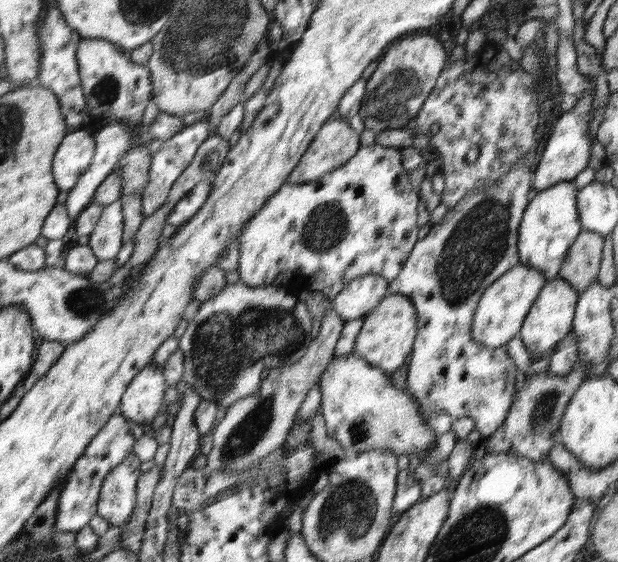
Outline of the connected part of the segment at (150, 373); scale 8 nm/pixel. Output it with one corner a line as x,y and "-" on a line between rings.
156,364
145,367
125,391
120,413
131,423
142,426
152,424
162,409
168,386
163,368

